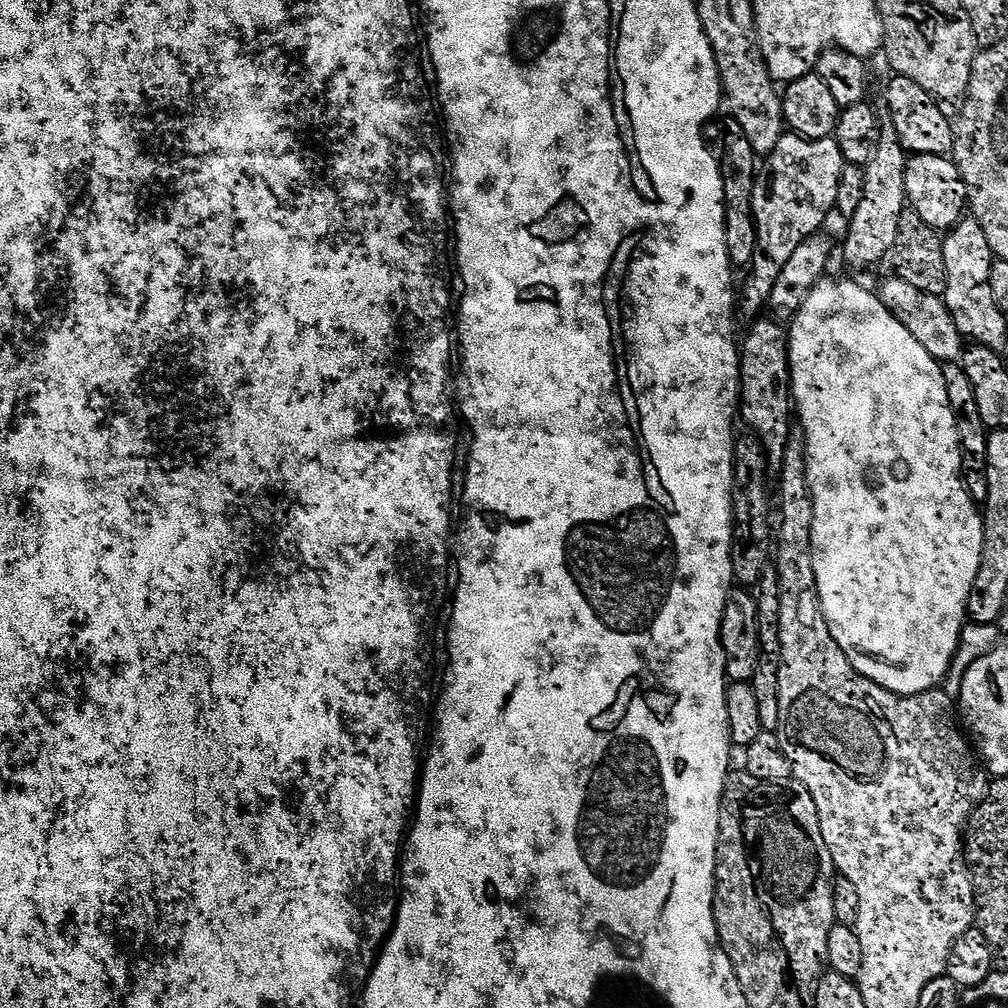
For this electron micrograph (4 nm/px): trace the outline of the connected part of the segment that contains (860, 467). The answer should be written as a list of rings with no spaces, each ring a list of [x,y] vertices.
[[[825,276],[816,283],[814,290],[807,296],[806,302],[803,303],[799,312],[791,317],[791,320],[792,328],[789,327],[787,329],[788,371],[792,374],[791,399],[794,401],[794,412],[797,419],[799,416],[802,426],[800,430],[805,443],[804,453],[806,454],[807,482],[810,486],[813,502],[811,558],[813,559],[812,568],[815,584],[817,586],[818,611],[820,610],[822,614],[822,616],[820,616],[821,621],[827,626],[827,629],[830,630],[830,636],[833,638],[834,642],[838,642],[842,654],[846,654],[846,658],[852,656],[852,659],[849,660],[850,666],[854,666],[854,670],[857,671],[859,676],[866,677],[870,682],[877,683],[878,686],[882,686],[898,696],[918,695],[923,692],[931,692],[939,689],[941,685],[945,683],[948,670],[952,666],[952,660],[960,648],[960,637],[965,635],[966,632],[964,624],[966,625],[966,621],[969,619],[968,599],[970,598],[971,592],[974,590],[975,579],[978,578],[978,570],[982,562],[982,550],[984,549],[984,517],[977,501],[973,499],[964,483],[960,486],[960,496],[964,496],[964,500],[946,500],[946,468],[938,468],[938,476],[936,476],[936,466],[938,466],[938,462],[946,462],[946,406],[944,406],[944,404],[948,402],[948,412],[951,412],[952,409],[952,401],[948,399],[943,365],[939,360],[936,360],[931,354],[927,353],[918,340],[914,338],[913,334],[910,334],[910,331],[906,330],[906,326],[902,326],[902,322],[898,322],[898,318],[894,318],[894,314],[884,306],[879,295],[875,291],[870,292],[868,289],[852,280],[838,280],[836,278],[831,278],[831,276]]]

